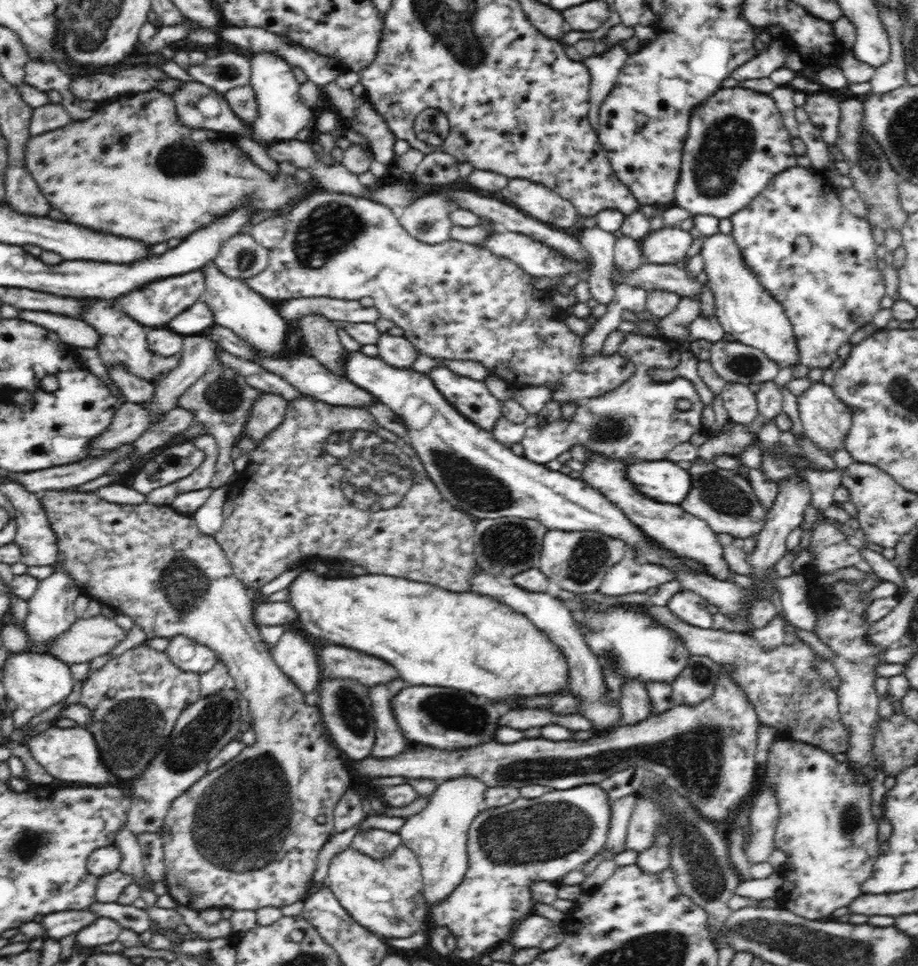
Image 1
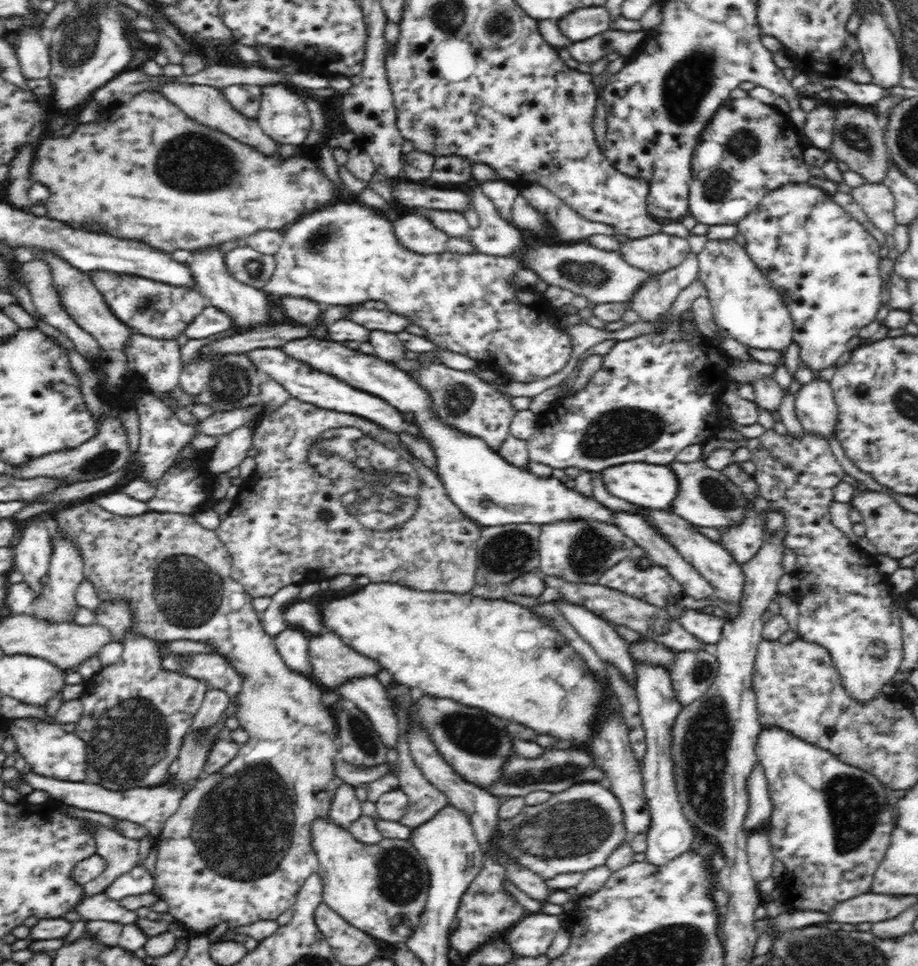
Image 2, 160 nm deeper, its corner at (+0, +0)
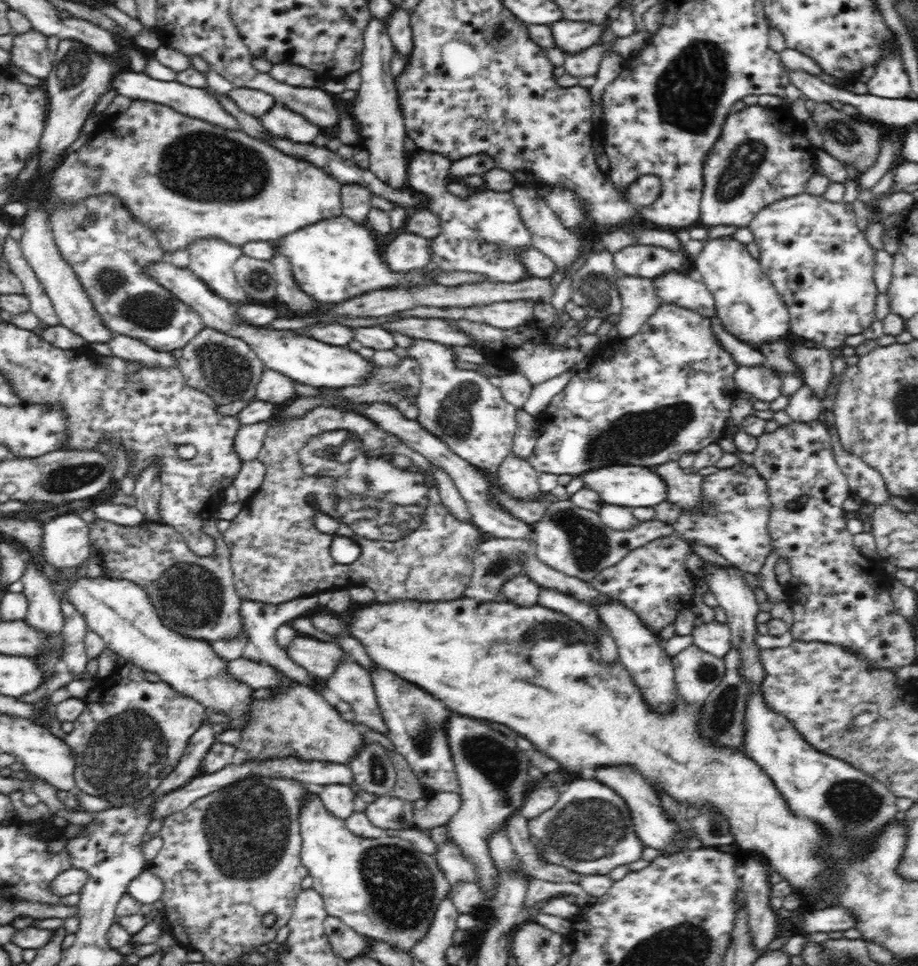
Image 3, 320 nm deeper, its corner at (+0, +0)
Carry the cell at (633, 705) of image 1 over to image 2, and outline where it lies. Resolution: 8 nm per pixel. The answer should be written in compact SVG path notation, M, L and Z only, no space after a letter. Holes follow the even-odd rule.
M558 599L554 603L559 612L562 612L562 617L594 647L601 660L612 663L634 687L636 673L634 660L628 652L629 643L616 633L613 625L583 606L566 602L564 599Z

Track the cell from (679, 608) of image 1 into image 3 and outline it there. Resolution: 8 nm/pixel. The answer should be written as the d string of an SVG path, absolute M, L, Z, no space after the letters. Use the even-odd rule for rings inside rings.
M716 620L694 628L689 636L691 636L692 644L718 658L724 658L730 650L731 632L729 627Z

